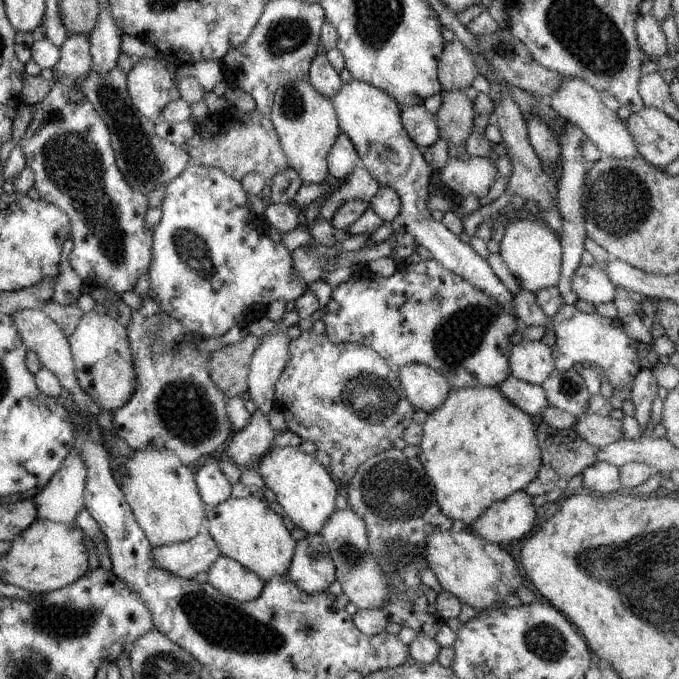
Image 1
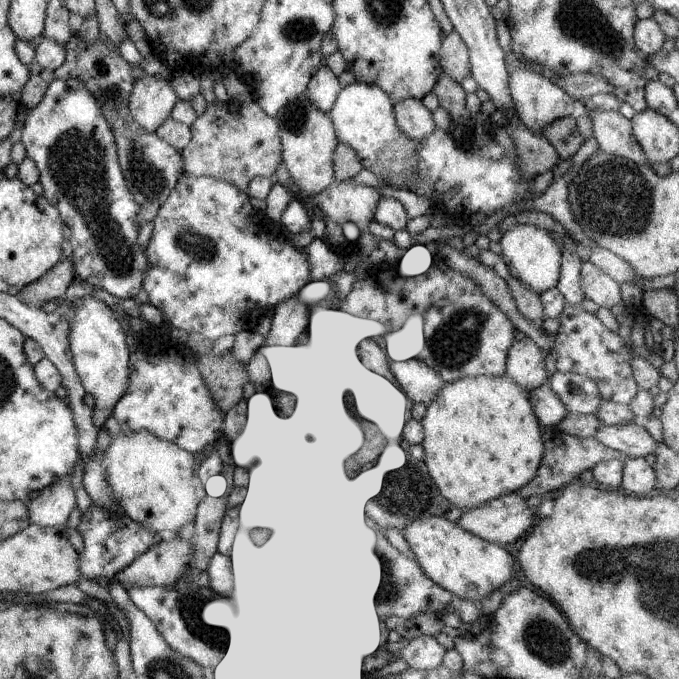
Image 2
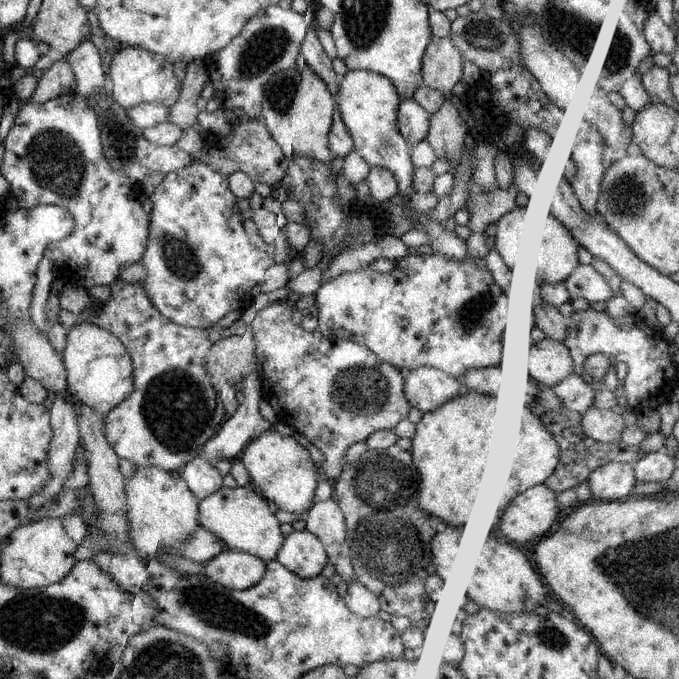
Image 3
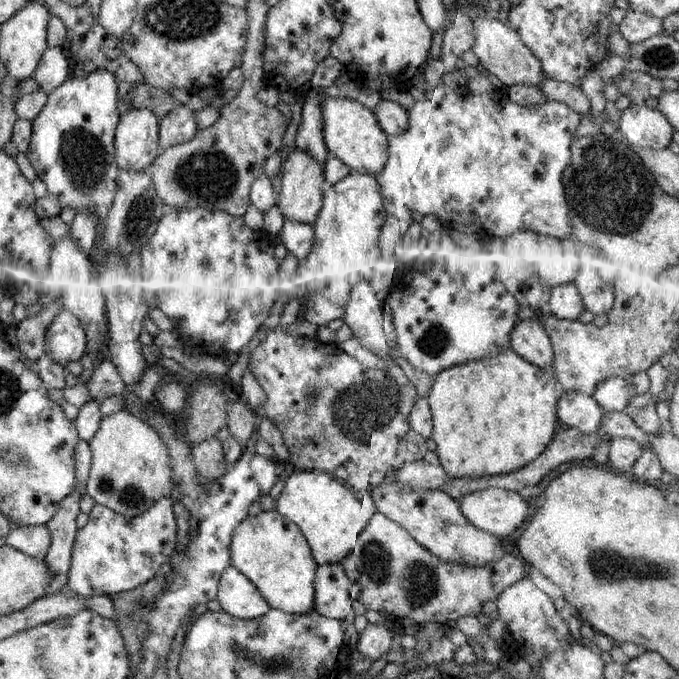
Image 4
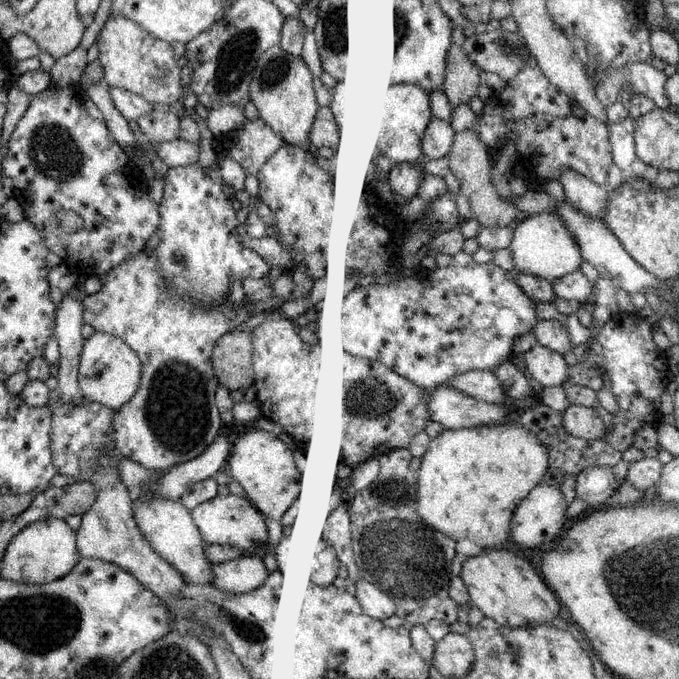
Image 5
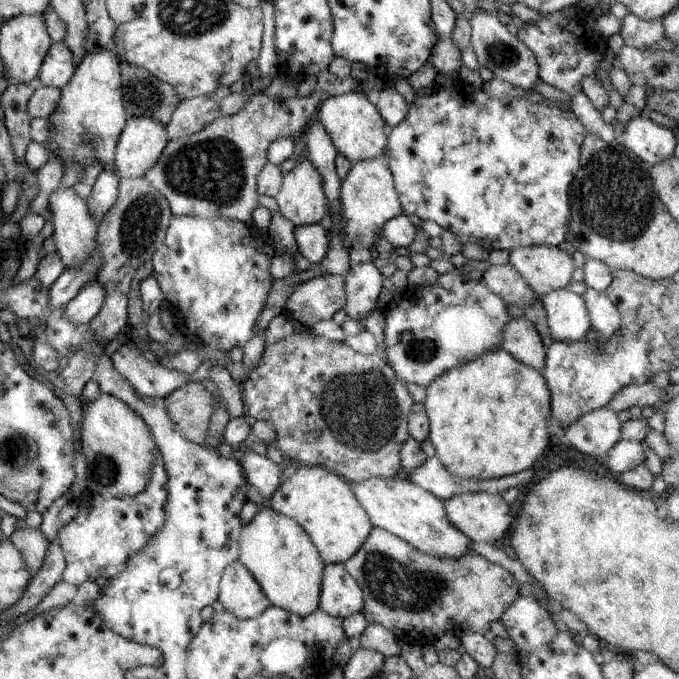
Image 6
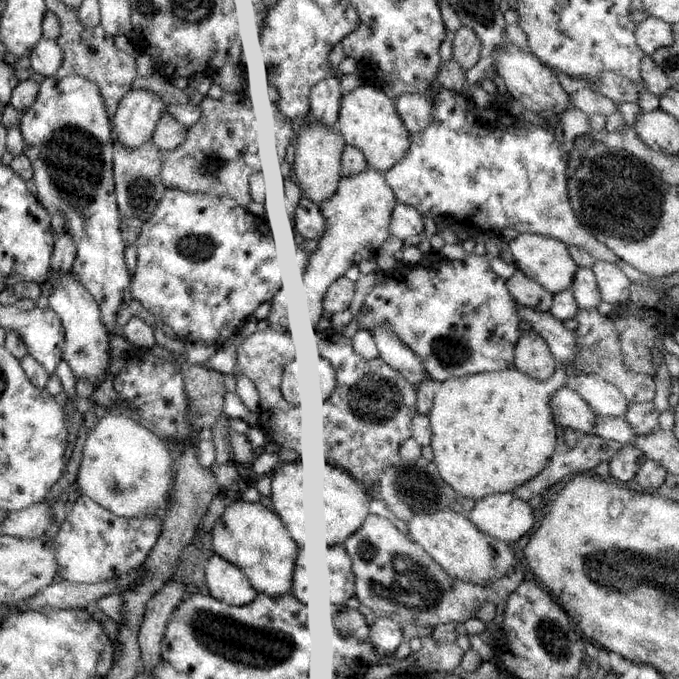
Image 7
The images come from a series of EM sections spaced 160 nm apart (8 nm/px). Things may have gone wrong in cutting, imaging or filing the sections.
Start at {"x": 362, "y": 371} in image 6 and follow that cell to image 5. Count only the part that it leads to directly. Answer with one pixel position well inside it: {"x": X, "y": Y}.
{"x": 358, "y": 409}

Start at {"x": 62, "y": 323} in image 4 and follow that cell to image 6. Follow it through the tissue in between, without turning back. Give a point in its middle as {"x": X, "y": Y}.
{"x": 80, "y": 311}

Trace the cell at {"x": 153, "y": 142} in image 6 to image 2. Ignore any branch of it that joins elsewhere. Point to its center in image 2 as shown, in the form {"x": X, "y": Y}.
{"x": 153, "y": 100}

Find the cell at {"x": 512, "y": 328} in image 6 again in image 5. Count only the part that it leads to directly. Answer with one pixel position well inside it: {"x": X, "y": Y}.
{"x": 549, "y": 368}

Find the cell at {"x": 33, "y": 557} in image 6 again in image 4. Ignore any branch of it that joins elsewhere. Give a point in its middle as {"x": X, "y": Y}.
{"x": 35, "y": 540}

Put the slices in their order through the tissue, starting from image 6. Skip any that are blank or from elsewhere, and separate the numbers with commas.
6, 4, 7, 2, 1, 3, 5

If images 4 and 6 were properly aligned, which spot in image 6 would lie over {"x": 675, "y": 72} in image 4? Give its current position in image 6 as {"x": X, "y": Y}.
{"x": 677, "y": 80}

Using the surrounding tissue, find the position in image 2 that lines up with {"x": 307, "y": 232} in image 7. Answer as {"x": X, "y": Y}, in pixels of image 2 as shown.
{"x": 299, "y": 233}

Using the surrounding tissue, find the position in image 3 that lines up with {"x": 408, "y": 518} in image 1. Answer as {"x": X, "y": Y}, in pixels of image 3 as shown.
{"x": 402, "y": 510}

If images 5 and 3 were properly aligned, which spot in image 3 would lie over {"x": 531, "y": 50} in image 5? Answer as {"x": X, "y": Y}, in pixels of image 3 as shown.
{"x": 508, "y": 39}

